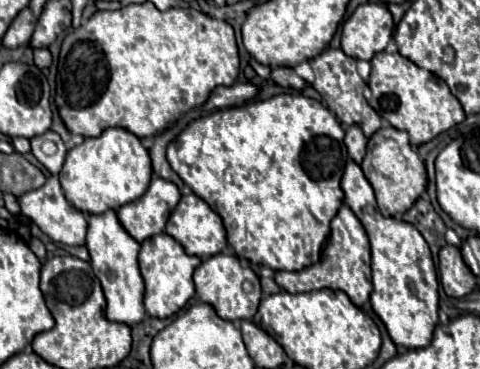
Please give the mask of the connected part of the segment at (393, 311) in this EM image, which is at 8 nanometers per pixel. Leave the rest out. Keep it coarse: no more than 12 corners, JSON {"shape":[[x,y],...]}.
{"shape":[[361,167],[341,179],[371,241],[371,305],[395,345],[425,347],[437,273],[421,233],[385,219]]}

